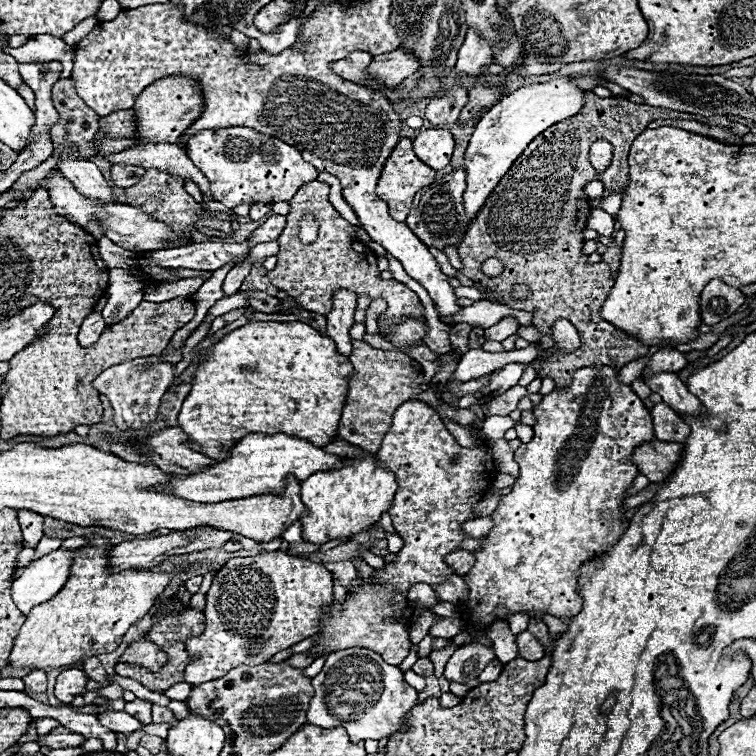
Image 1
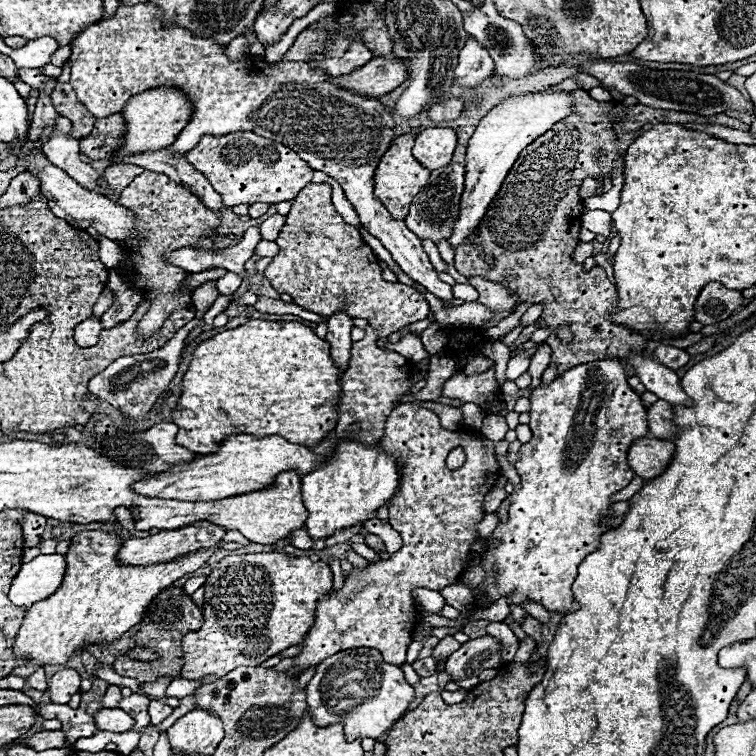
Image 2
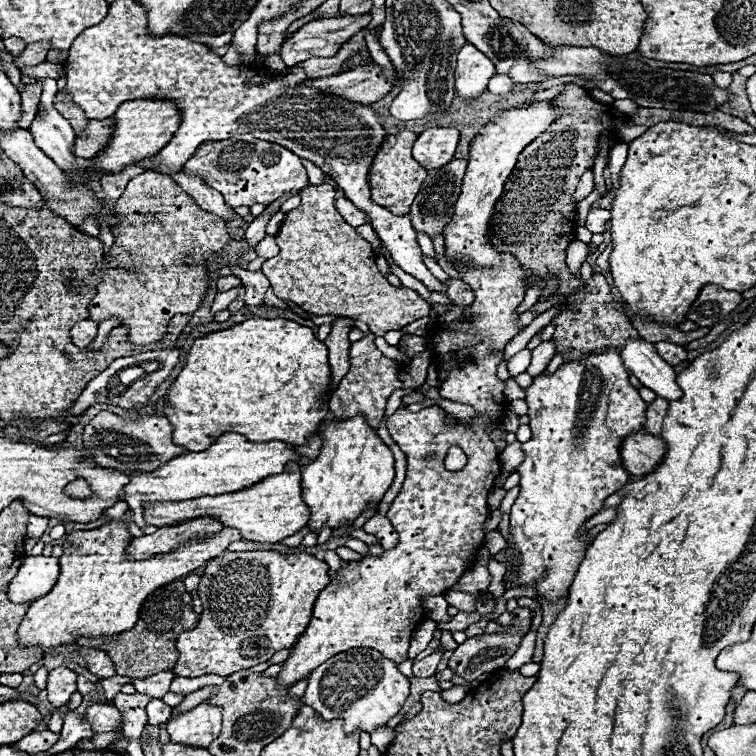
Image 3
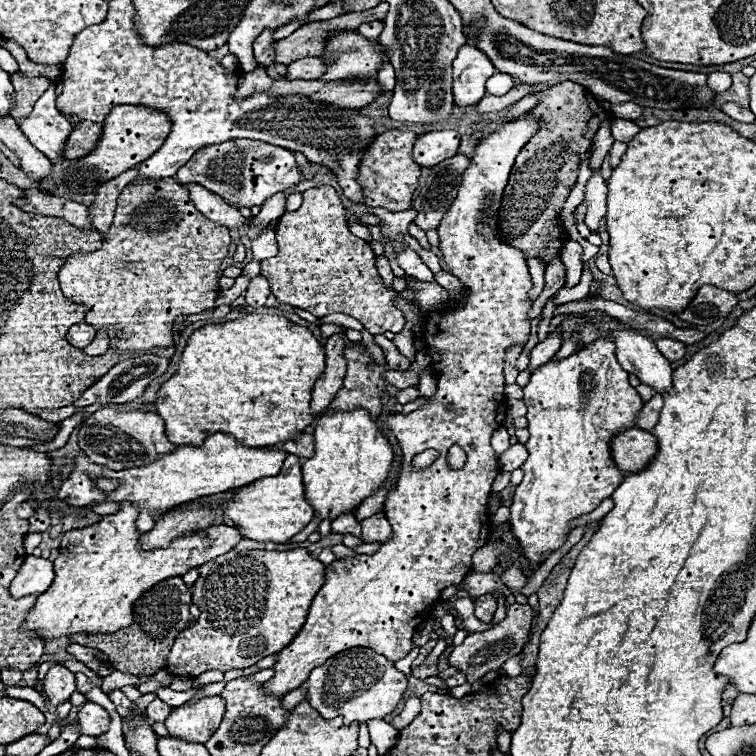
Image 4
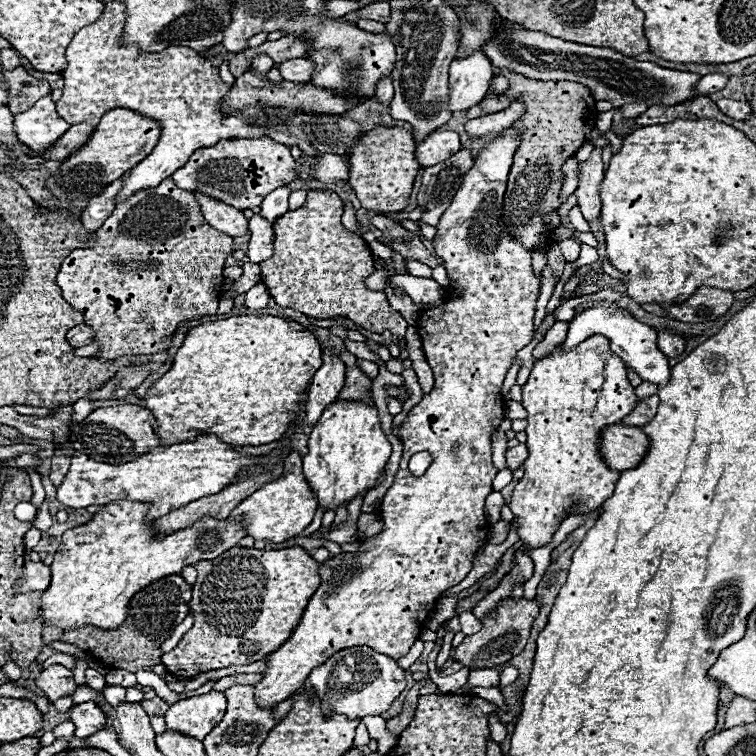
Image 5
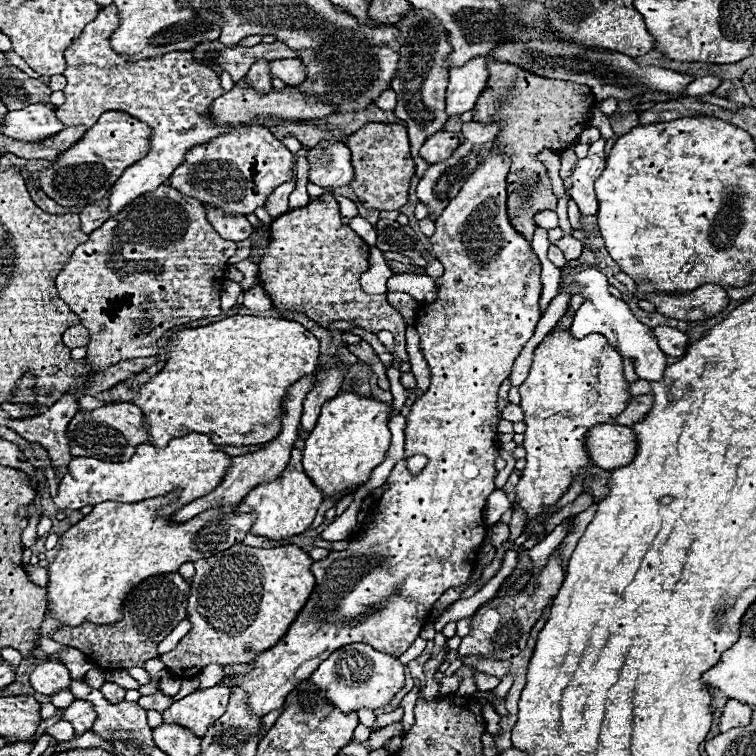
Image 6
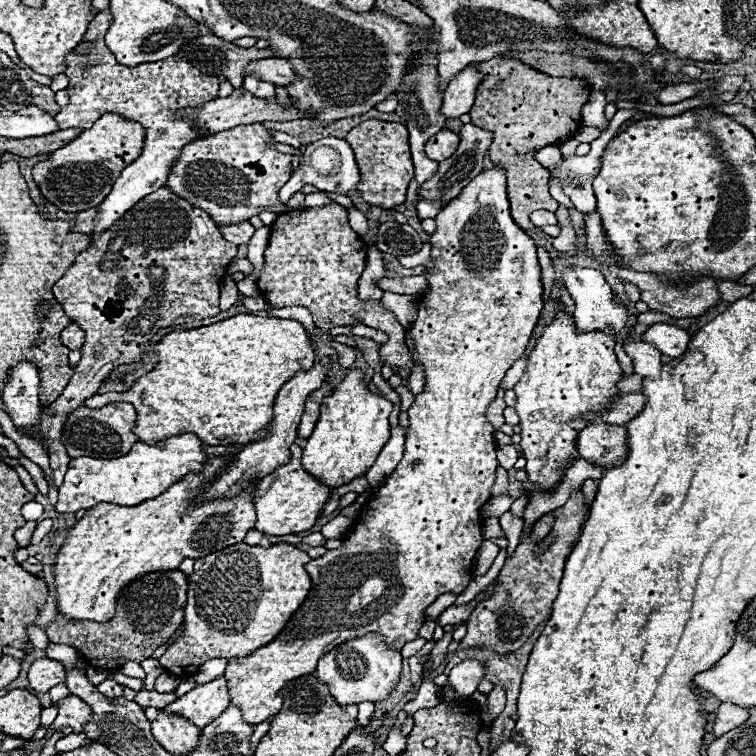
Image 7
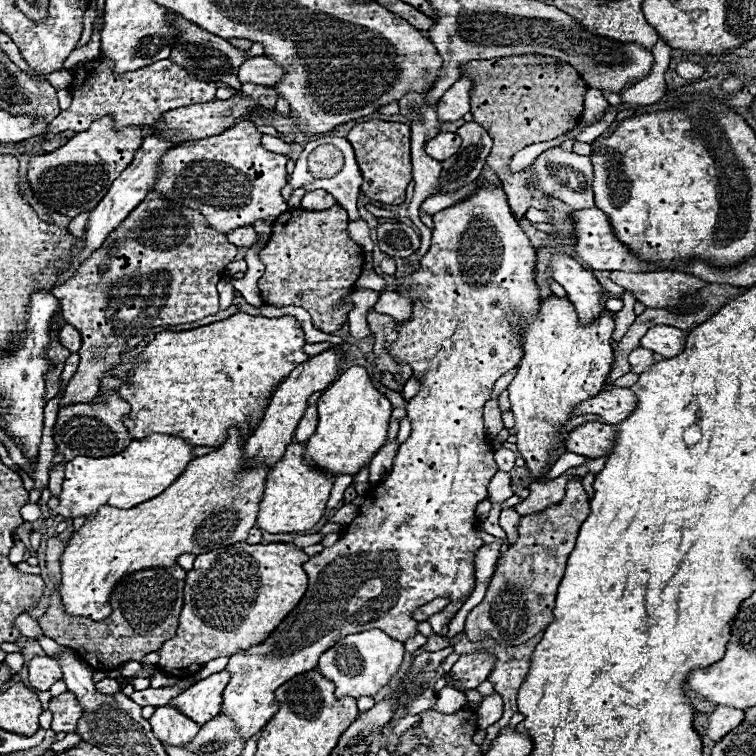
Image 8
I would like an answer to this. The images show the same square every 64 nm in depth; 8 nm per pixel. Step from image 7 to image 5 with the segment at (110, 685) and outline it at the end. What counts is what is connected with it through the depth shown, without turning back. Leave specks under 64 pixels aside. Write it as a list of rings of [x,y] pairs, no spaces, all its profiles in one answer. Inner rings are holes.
[[[106,686],[104,688],[104,696],[106,696],[106,700],[112,704],[112,706],[120,706],[120,704],[124,704],[126,700],[124,700],[124,688],[120,688],[120,686]]]

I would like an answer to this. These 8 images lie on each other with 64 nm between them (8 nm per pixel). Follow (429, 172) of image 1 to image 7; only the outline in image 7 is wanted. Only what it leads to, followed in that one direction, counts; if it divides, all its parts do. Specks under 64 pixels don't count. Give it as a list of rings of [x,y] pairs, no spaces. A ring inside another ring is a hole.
[[[366,120],[346,136],[346,142],[352,146],[356,156],[356,164],[360,170],[360,182],[356,186],[356,192],[364,198],[364,202],[382,210],[392,210],[400,206],[406,200],[406,188],[414,178],[406,126],[398,122]]]

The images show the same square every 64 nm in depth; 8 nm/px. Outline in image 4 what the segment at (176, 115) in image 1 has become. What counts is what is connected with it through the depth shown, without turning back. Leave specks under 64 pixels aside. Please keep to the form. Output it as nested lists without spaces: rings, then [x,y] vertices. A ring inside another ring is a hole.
[[[122,104],[114,108],[110,116],[106,116],[104,120],[102,140],[88,156],[78,158],[76,164],[66,170],[66,176],[60,176],[60,180],[56,180],[58,184],[56,192],[60,196],[94,194],[102,182],[116,178],[118,174],[134,168],[136,164],[144,162],[148,156],[152,156],[160,148],[160,144],[168,138],[170,130],[172,130],[172,122],[160,110],[134,106],[134,104]]]

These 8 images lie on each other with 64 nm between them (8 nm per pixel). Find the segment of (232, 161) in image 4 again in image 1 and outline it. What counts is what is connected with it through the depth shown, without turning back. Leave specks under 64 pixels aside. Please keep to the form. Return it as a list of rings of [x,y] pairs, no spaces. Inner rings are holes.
[[[246,126],[202,130],[188,138],[186,152],[208,178],[214,200],[222,202],[226,208],[256,202],[290,202],[302,184],[320,174],[294,146]]]

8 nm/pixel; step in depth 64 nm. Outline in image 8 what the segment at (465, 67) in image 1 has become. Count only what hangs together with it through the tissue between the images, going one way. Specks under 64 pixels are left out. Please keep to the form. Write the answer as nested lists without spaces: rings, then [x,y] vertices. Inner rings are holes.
[[[462,76],[444,92],[444,96],[438,102],[438,118],[444,122],[454,122],[462,118],[466,112],[470,112],[470,90],[472,90],[472,80]]]

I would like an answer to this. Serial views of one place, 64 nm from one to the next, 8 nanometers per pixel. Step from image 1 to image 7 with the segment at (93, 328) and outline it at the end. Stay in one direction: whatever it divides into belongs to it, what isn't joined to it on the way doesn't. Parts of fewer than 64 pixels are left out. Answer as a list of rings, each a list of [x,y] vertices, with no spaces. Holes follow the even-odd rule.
[[[70,324],[62,330],[62,344],[70,350],[78,350],[86,342],[86,332],[78,324]]]

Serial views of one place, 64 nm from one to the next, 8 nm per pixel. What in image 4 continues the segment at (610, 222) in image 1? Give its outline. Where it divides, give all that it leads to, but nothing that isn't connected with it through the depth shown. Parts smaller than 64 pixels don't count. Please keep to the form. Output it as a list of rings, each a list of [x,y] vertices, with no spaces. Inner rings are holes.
[[[592,172],[592,178],[588,180],[584,202],[588,202],[588,212],[586,212],[586,226],[596,232],[606,218],[606,196],[608,188],[598,172]]]

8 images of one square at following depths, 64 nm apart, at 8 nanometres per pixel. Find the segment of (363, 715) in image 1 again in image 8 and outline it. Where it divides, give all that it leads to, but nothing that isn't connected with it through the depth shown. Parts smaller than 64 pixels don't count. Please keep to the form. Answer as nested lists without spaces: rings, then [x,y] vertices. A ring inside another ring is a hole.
[[[366,630],[360,634],[350,634],[338,644],[334,644],[330,650],[326,650],[320,656],[318,670],[324,678],[332,680],[336,690],[334,694],[338,698],[360,698],[360,696],[370,696],[374,698],[388,682],[390,678],[398,672],[400,662],[404,656],[404,644],[398,640],[392,640],[386,636],[382,630]]]

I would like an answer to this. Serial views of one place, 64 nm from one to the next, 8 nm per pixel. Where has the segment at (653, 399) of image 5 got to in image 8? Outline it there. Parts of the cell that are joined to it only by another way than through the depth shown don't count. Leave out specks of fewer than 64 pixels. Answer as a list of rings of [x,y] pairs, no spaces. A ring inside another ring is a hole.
[[[612,388],[600,392],[600,396],[582,402],[578,408],[574,408],[573,416],[580,414],[598,414],[602,422],[606,424],[618,424],[620,420],[626,420],[630,412],[634,412],[636,396],[628,388]]]

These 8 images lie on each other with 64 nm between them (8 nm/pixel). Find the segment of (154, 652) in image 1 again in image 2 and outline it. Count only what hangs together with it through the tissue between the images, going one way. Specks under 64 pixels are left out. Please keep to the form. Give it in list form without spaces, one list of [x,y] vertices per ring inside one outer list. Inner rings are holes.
[[[136,646],[136,648],[128,650],[126,656],[132,658],[132,660],[140,660],[140,662],[152,662],[152,660],[158,660],[160,658],[150,648],[144,648],[144,646]]]

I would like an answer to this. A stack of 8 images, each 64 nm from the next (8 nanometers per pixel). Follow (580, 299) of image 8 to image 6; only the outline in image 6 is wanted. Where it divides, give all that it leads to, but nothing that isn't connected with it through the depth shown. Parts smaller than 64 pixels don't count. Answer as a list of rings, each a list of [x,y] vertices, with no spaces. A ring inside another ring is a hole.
[[[586,268],[574,276],[574,282],[576,282],[574,292],[582,294],[586,298],[586,302],[576,310],[574,322],[570,326],[572,338],[578,340],[582,336],[588,336],[590,332],[602,332],[602,336],[606,336],[610,340],[610,344],[620,352],[620,356],[632,360],[634,370],[642,380],[650,380],[650,382],[664,380],[666,354],[658,348],[658,342],[652,336],[652,328],[638,322],[622,300],[616,300],[614,296],[608,294],[606,276],[596,268]]]

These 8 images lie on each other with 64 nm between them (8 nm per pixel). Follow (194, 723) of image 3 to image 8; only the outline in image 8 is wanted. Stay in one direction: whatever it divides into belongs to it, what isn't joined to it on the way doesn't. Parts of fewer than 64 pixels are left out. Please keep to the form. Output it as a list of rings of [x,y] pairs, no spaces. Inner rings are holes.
[[[226,670],[208,676],[206,680],[198,680],[194,686],[184,690],[180,696],[170,700],[170,706],[178,708],[182,714],[190,716],[196,724],[206,724],[214,716],[220,714],[222,708],[222,692],[228,684],[230,674]]]

